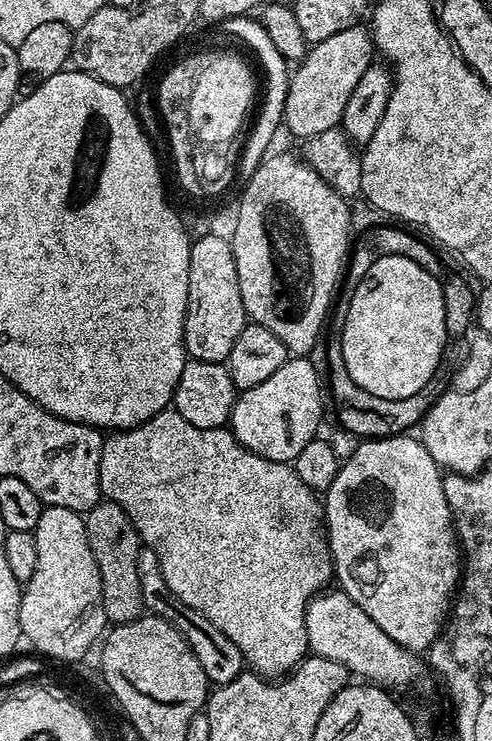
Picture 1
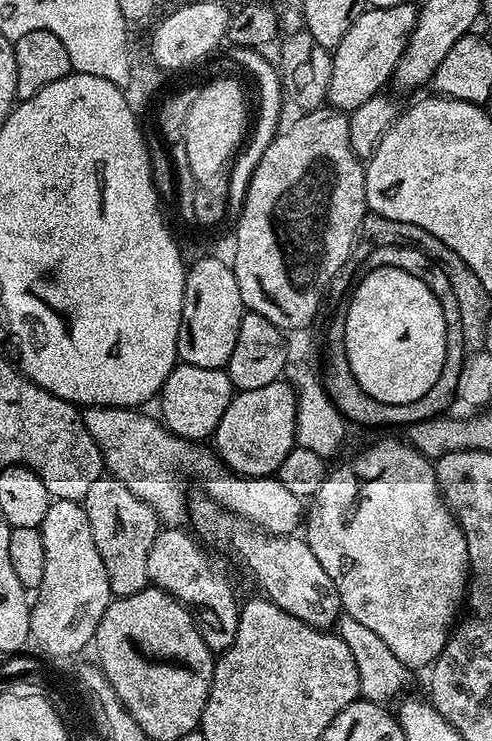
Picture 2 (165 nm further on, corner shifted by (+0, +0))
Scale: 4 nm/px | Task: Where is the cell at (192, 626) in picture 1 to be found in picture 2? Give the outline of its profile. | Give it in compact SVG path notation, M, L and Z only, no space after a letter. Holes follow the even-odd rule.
M180 526L161 527L146 558L148 582L151 587L170 594L192 613L206 646L214 654L219 654L234 646L234 638L238 638L241 605L238 600L236 604L236 596L227 578L200 549L197 537L191 531L183 532L182 529Z

